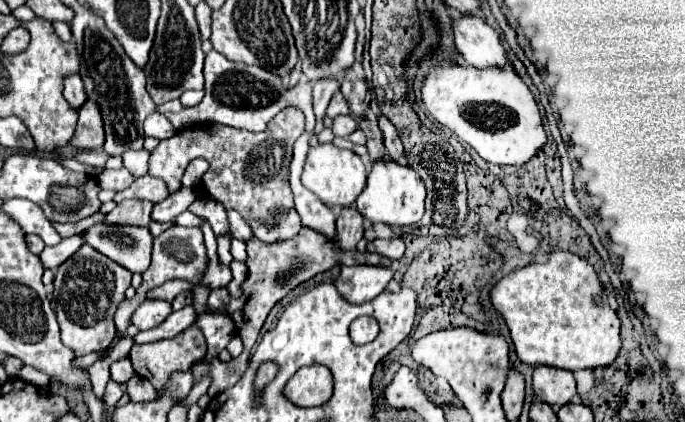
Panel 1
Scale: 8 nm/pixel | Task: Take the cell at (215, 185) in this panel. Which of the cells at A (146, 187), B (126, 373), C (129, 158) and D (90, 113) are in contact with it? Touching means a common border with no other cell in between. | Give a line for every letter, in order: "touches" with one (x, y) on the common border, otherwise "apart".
A: touches (160, 179)
B: apart
C: touches (148, 162)
D: apart

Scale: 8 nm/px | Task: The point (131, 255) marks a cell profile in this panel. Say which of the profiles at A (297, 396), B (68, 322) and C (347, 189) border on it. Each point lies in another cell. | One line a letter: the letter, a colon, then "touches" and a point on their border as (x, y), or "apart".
A: apart
B: touches (108, 257)
C: apart

